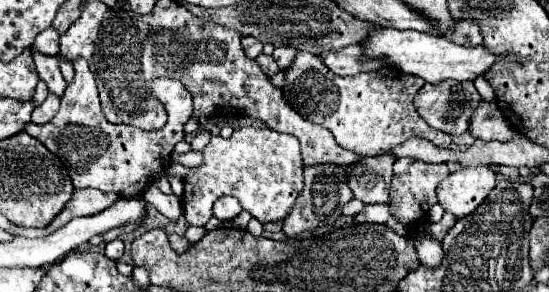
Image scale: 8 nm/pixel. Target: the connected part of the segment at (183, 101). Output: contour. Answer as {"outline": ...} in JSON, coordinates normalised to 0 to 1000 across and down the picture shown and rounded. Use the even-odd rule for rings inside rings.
{"outline":[[[137,209],[137,271],[122,291],[118,325],[111,332],[107,387],[86,428],[53,421],[46,449],[111,545],[137,647],[169,640],[188,661],[213,661],[220,675],[257,675],[260,647],[311,565],[315,503],[333,483],[333,428],[352,387],[348,325],[333,305],[333,291],[326,291],[326,277],[297,264],[282,277],[279,318],[308,387],[297,442],[260,449],[235,428],[206,428],[188,401],[173,264],[162,243],[158,209]]]}

